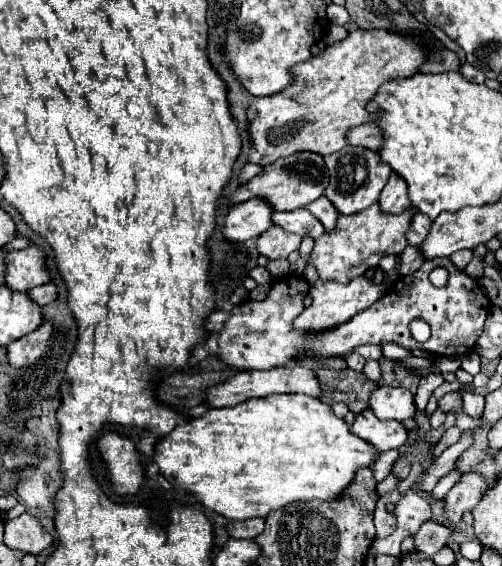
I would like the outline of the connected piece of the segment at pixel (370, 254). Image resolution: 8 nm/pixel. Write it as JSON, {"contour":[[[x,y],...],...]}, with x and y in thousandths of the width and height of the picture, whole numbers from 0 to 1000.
{"contour":[[[755,359],[739,362],[735,369],[703,380],[679,380],[671,390],[671,405],[651,408],[643,419],[627,422],[627,436],[620,443],[620,465],[631,472],[635,489],[643,496],[667,493],[679,500],[691,500],[703,489],[723,486],[731,475],[743,475],[755,468],[759,454],[787,447],[791,454],[803,447],[811,429],[811,405],[819,401],[819,387],[831,376],[827,366],[807,369],[795,380],[763,376]]]}

